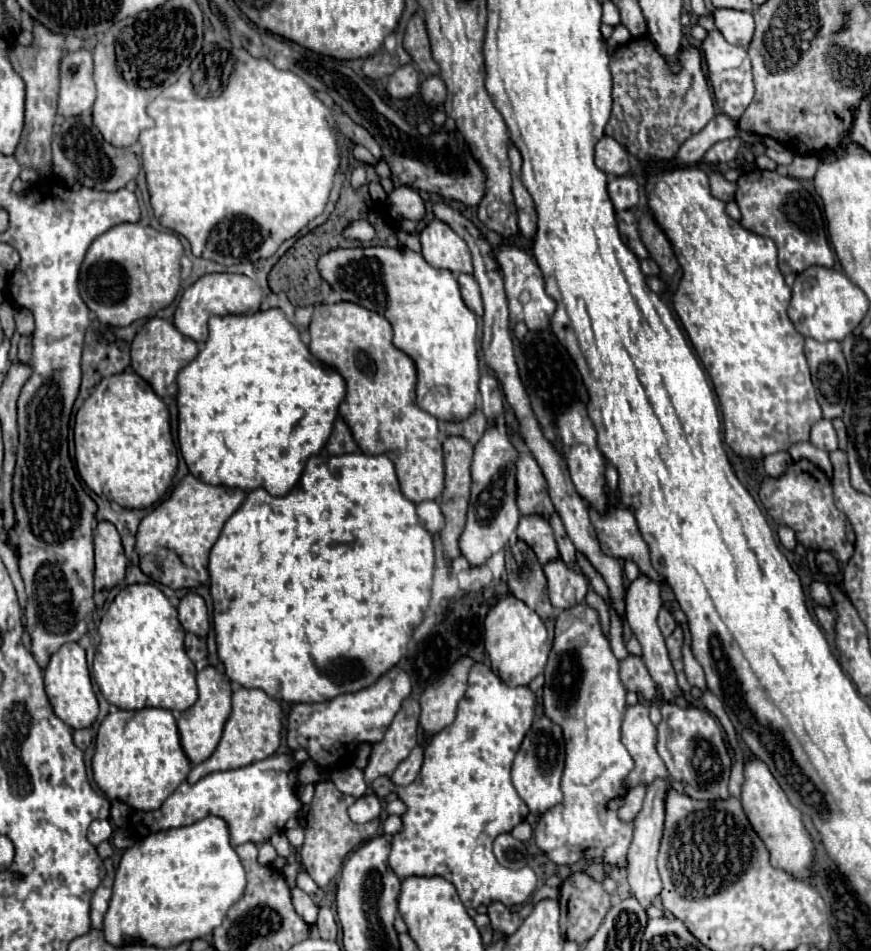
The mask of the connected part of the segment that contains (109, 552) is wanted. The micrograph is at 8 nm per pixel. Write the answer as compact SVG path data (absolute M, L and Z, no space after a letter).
M101 521L95 529L95 591L109 591L119 581L123 581L125 567L127 567L127 557L123 555L121 537L115 525L111 525L109 521Z

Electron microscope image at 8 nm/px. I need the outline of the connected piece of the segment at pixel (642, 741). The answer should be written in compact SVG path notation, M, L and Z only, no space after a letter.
M627 707L621 729L621 743L635 761L635 767L625 779L627 789L637 785L651 785L655 779L667 779L665 763L655 751L655 735L657 729L649 721L649 707Z

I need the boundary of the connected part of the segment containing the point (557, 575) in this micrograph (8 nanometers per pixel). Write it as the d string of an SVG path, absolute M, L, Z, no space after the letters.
M561 557L551 559L543 565L547 583L549 583L549 599L555 609L567 609L575 603L585 601L589 583L583 573L571 569Z

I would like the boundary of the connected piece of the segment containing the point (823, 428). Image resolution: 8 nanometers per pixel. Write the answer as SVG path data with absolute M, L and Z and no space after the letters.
M821 419L811 427L811 445L825 449L825 451L835 451L837 449L837 433L831 425L829 419Z

